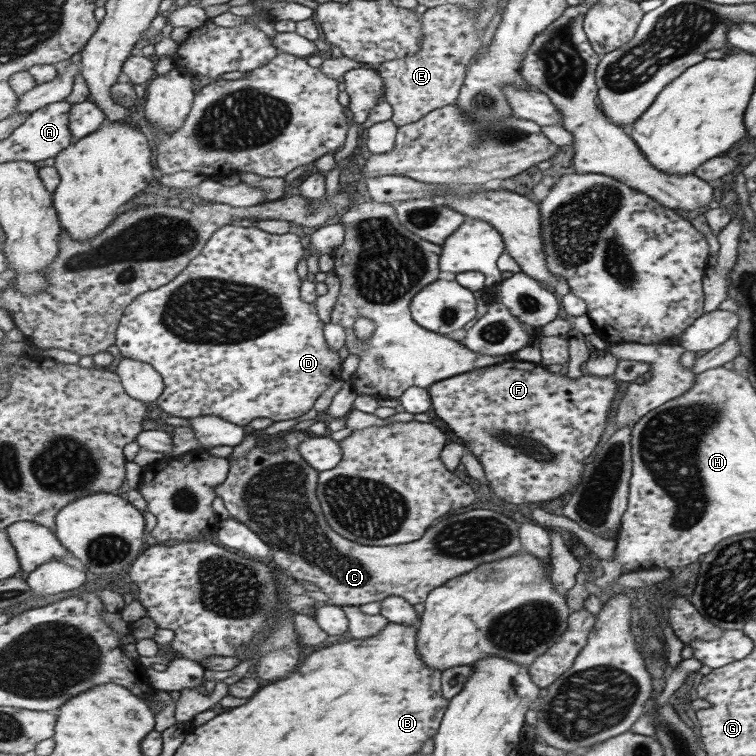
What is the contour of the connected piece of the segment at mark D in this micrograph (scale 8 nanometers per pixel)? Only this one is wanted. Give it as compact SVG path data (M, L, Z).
M229 224L218 229L209 238L200 256L194 258L189 267L175 280L157 290L142 294L128 306L118 326L116 346L124 358L152 364L161 373L165 381L165 390L158 398L157 404L169 420L185 422L191 418L199 418L199 416L219 416L239 426L250 425L256 418L271 418L275 422L293 420L293 418L307 414L311 408L314 408L321 394L327 392L337 380L341 380L343 358L337 349L333 349L328 343L328 338L324 333L326 324L319 318L317 304L305 302L305 299L301 298L302 280L299 278L297 266L304 257L305 246L301 246L301 238L297 232L270 234L255 227L255 224L250 227Z

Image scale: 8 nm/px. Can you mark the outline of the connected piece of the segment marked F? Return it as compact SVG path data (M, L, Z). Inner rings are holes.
M513 358L505 360L505 362L497 364L497 366L487 366L487 368L481 370L471 370L471 372L465 374L457 374L453 378L437 382L436 385L429 386L427 389L429 389L431 401L433 401L435 414L459 436L466 448L475 454L483 467L485 477L495 496L507 503L518 505L523 503L555 502L570 493L571 490L575 492L581 485L581 480L583 480L586 471L585 458L589 458L597 450L599 442L603 440L603 434L605 434L607 424L611 420L611 414L613 414L613 404L615 404L615 400L618 400L617 392L621 394L621 388L619 388L617 381L613 380L613 376L604 377L590 374L581 376L579 379L571 379L565 375L549 372L543 364Z

